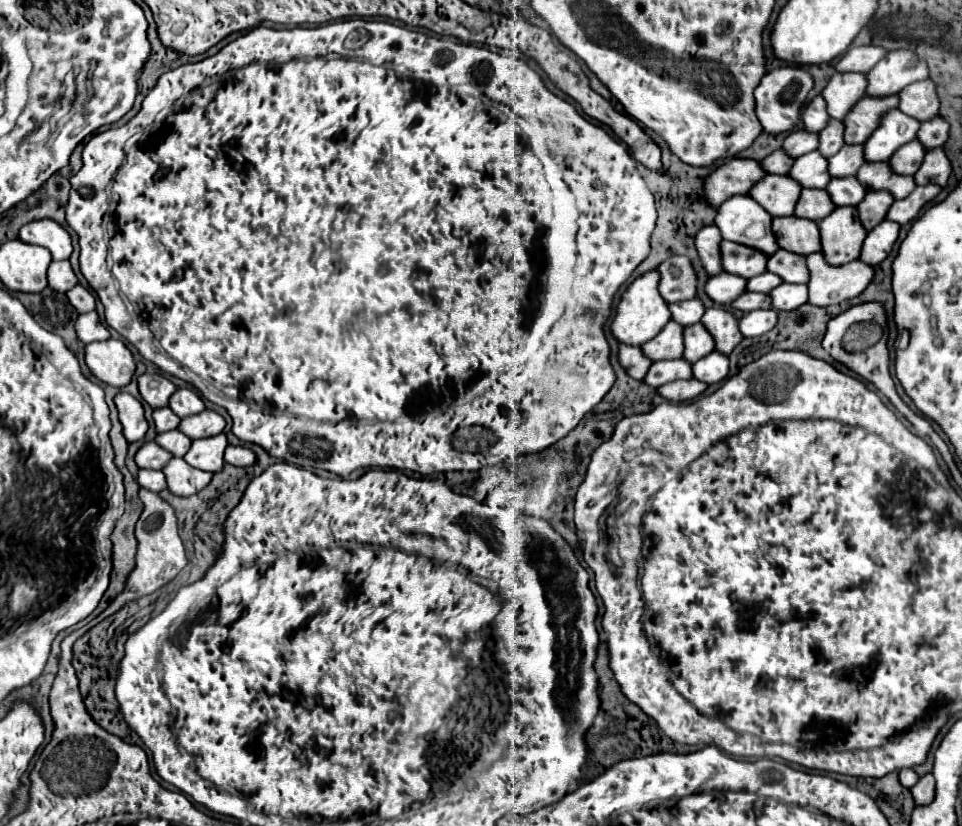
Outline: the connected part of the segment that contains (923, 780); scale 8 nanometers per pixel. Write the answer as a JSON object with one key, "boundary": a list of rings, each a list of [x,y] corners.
{"boundary":[[[925,774],[919,778],[919,782],[911,788],[911,794],[915,798],[915,804],[927,804],[935,796],[935,778],[933,774]]]}

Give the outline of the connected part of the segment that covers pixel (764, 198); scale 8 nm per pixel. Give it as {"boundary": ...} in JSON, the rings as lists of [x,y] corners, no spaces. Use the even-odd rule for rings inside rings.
{"boundary":[[[767,174],[749,190],[749,196],[769,210],[771,216],[791,216],[799,194],[801,188],[787,174]]]}

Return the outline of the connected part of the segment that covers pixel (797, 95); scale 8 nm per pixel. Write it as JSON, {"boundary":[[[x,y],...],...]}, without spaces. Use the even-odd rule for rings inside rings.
{"boundary":[[[791,64],[791,66],[773,68],[771,72],[767,72],[761,78],[759,86],[755,88],[755,102],[757,102],[755,110],[757,110],[759,122],[763,124],[763,130],[769,134],[779,134],[779,132],[791,130],[799,120],[799,112],[807,100],[807,94],[811,92],[811,88],[813,88],[813,78],[805,66]]]}

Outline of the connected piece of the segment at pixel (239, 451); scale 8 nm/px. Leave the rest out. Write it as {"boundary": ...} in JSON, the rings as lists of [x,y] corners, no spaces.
{"boundary":[[[227,446],[225,462],[233,466],[251,466],[255,462],[255,454],[253,450],[243,448],[243,446]]]}

